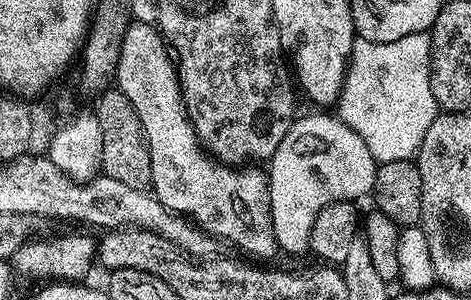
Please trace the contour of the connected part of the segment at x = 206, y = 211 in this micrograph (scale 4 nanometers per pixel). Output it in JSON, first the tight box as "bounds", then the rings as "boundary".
{"bounds":[116,22,279,256],"boundary":[[[132,22],[128,26],[123,45],[120,46],[116,87],[126,95],[128,102],[132,102],[142,123],[152,158],[150,188],[153,196],[164,207],[189,218],[202,232],[219,241],[227,240],[238,248],[244,248],[252,256],[270,256],[273,252],[277,253],[279,246],[272,226],[269,175],[263,169],[261,172],[258,169],[261,167],[258,166],[231,166],[207,151],[198,133],[194,131],[194,123],[190,120],[189,113],[186,112],[186,103],[182,100],[182,85],[178,82],[175,57],[163,33],[155,25]]]}

